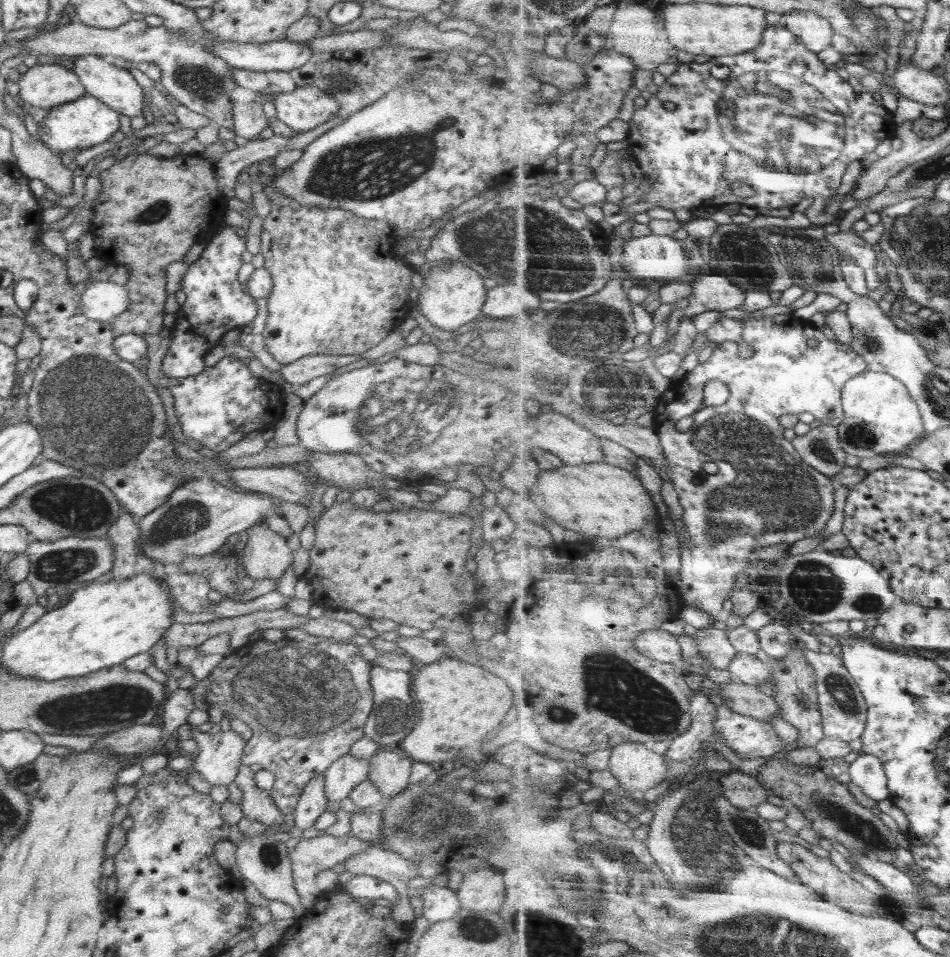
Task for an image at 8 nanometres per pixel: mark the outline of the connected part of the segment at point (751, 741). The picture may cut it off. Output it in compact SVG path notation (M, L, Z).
M722 706L717 713L715 734L739 757L748 759L777 757L784 749L790 749L782 736L769 722L742 715Z

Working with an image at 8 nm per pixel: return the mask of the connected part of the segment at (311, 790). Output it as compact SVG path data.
M318 775L308 781L298 798L294 815L296 827L305 831L313 828L315 821L323 814L328 804L325 792L324 775Z

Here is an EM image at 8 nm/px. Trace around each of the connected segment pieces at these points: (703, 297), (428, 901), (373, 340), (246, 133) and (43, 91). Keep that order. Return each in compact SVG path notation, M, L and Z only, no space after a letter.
M723 273L701 276L692 286L692 298L685 309L692 318L708 311L736 314L746 301L745 291Z
M447 886L424 887L420 896L423 900L422 916L431 924L454 918L462 908L457 893Z
M265 187L268 194L272 210L268 217L264 218L264 229L262 232L262 246L260 246L260 254L264 256L264 269L270 274L273 281L273 290L267 296L267 322L265 329L261 336L265 345L265 350L282 366L296 362L296 360L304 356L311 356L311 354L318 355L337 355L337 356L357 356L362 355L369 349L374 348L391 330L399 327L403 321L408 317L409 312L412 312L410 304L408 304L408 293L411 285L411 273L414 269L408 267L405 262L404 265L398 265L396 259L401 257L394 252L394 237L395 231L387 222L366 219L359 215L353 214L348 210L343 209L323 209L322 207L306 207L296 204L292 198L282 195L280 191L273 190L273 188Z
M257 100L233 106L234 132L239 141L254 140L268 126L262 104Z
M38 63L20 74L18 80L19 96L34 108L51 109L54 105L66 104L87 94L84 85L72 70L58 63Z

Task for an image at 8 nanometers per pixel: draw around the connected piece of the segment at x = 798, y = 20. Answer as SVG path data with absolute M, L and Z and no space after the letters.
M793 12L784 16L786 26L793 30L810 50L818 53L833 46L835 32L830 20L814 12Z

